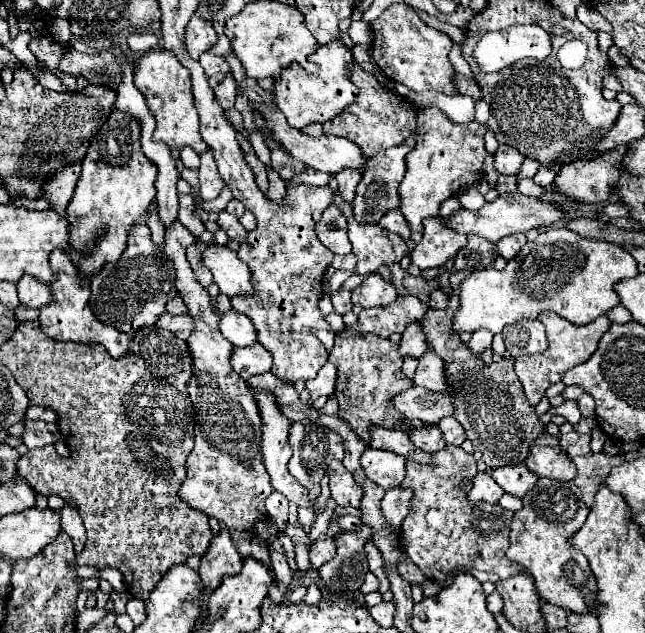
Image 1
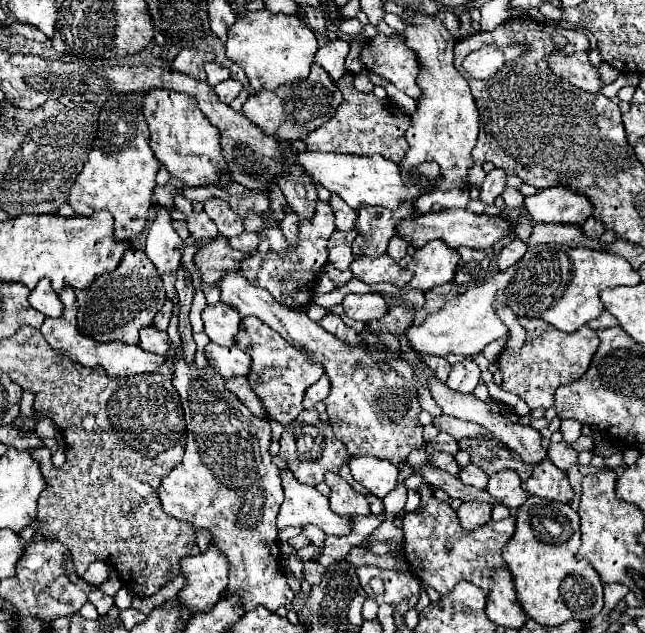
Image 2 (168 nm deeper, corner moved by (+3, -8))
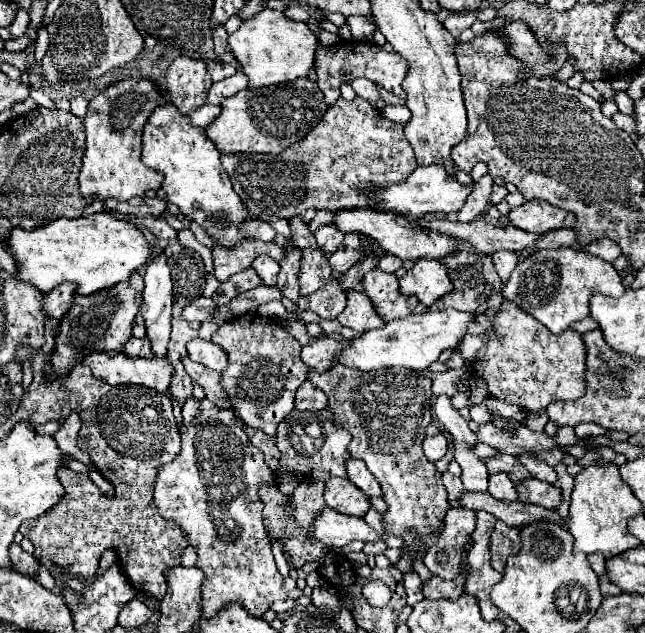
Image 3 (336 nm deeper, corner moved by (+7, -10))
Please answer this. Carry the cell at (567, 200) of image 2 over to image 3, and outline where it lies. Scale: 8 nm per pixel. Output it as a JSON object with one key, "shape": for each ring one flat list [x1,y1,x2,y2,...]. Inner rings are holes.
{"shape":[[526,201,522,207,516,207,508,213,508,223,522,231,544,235,544,231,574,227,576,217,564,209,550,207,542,201]]}

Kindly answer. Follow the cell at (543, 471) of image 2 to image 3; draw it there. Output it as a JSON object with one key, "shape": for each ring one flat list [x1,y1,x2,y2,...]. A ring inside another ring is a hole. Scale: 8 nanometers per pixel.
{"shape":[[530,477,522,483,518,483,516,491,518,491,518,499,522,503,542,505,546,509,556,509,560,505,560,487,552,487,546,481,538,481,538,479]]}

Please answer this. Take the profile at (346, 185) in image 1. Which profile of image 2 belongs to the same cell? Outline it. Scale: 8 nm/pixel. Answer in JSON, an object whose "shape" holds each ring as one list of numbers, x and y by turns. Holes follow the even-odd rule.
{"shape":[[336,195,330,197,330,205,336,215,336,229,340,229,340,231,352,229,354,221,356,221,356,211,352,211,350,205,344,205,344,201,340,201,340,197,336,197]]}

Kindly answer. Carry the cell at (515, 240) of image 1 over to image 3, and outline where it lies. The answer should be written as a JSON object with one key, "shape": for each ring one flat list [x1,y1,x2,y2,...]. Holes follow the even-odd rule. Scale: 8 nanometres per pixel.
{"shape":[[496,251,492,255,492,261,494,261,494,267,496,267,500,279,506,283,510,279,510,273,514,271,514,267,518,263,518,257,514,251]]}

